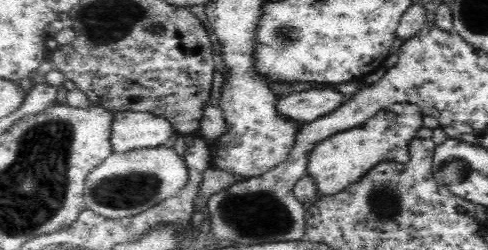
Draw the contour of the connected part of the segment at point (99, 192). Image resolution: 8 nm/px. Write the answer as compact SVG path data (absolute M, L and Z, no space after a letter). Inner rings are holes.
M168 146L144 147L124 153L113 151L88 173L84 202L87 209L107 219L132 218L177 194L188 183L188 172L184 158Z

